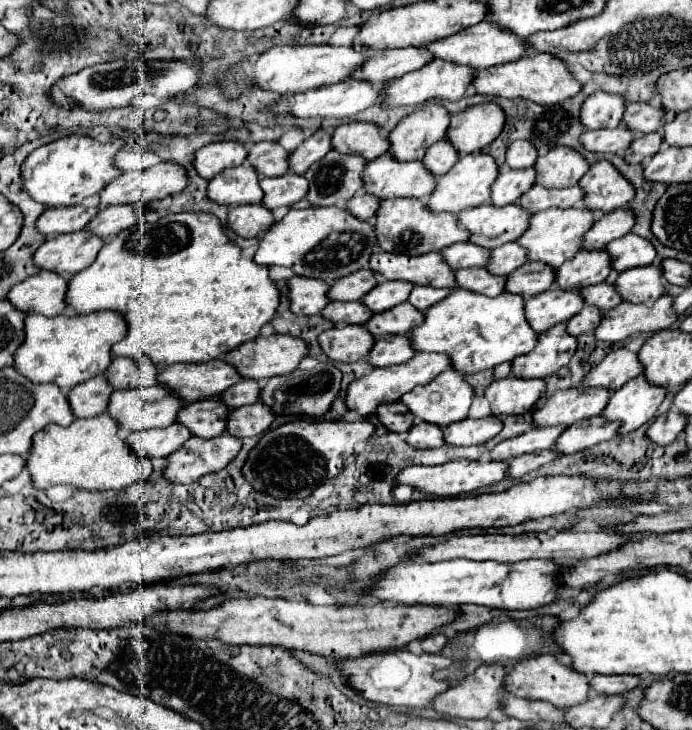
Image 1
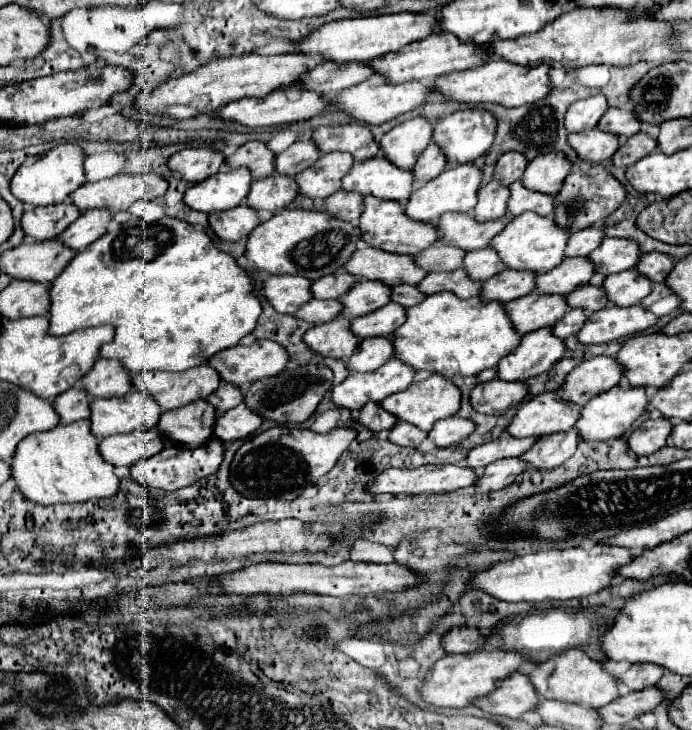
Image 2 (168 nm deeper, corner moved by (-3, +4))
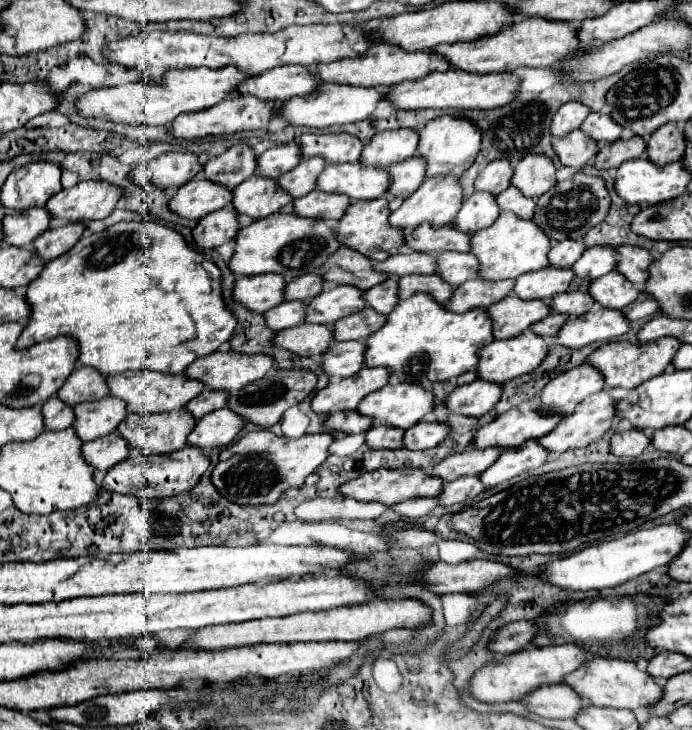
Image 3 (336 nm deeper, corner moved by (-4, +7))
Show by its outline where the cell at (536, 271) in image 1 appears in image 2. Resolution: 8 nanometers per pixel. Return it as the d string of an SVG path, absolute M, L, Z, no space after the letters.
M503 270L481 284L479 298L483 302L509 302L521 298L535 288L535 274L527 270Z

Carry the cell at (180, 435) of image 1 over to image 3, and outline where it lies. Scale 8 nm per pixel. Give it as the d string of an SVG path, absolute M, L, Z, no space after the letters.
M116 431L82 445L82 455L96 469L114 467L116 463L124 461L130 455L130 451L132 451L132 447L128 445L128 441L124 441L124 437Z

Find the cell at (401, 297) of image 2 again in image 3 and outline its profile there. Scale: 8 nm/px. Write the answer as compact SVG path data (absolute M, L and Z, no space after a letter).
M392 277L392 279L386 279L384 283L368 289L364 293L364 299L368 301L368 307L388 315L388 311L392 311L396 305L398 305L398 277Z

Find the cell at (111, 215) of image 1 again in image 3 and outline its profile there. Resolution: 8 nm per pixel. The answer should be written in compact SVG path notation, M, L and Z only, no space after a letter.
M68 223L58 229L48 229L34 241L34 251L42 259L56 259L64 255L64 251L72 249L74 243L82 237L86 225L84 223Z

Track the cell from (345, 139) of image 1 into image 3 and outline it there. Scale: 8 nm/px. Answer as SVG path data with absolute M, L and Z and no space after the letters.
M304 133L300 149L304 157L322 155L328 163L354 163L360 159L364 143L350 133Z

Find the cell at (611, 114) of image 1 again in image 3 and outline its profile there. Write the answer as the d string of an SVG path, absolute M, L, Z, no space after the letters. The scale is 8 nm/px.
M564 103L552 121L552 135L564 137L574 129L580 129L584 117L590 115L590 107L584 103Z

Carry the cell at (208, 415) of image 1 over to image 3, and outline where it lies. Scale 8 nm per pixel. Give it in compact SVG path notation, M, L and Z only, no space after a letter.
M186 409L156 415L130 413L118 427L120 435L134 447L154 453L174 453L188 443L196 419Z

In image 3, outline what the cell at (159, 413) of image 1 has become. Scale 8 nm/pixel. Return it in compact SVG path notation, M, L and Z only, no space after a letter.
M112 395L98 401L80 403L74 407L74 413L76 413L74 429L84 443L116 431L118 425L128 415L126 403Z

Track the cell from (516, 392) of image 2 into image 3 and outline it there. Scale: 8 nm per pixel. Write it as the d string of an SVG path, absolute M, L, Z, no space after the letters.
M476 379L474 383L456 387L448 395L446 403L454 413L468 415L468 417L482 417L484 413L494 409L500 399L502 399L502 385Z

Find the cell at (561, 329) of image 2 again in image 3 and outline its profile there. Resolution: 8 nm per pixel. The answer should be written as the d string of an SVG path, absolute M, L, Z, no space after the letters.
M552 313L548 315L548 319L542 319L540 323L532 325L530 329L542 337L556 337L556 333L560 331L560 327L568 321L568 315L562 315L562 313Z

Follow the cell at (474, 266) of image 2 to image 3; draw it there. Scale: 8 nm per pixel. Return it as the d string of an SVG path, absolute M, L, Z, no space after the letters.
M444 251L438 257L438 273L444 281L458 287L460 283L478 277L480 261L474 253L458 253L458 251Z

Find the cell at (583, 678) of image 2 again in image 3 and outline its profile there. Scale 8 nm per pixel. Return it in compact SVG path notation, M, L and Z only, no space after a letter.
M590 657L576 671L568 673L562 683L572 687L582 699L590 701L592 705L632 709L632 711L656 703L656 699L660 699L662 695L662 687L652 677L638 671L632 661L606 659L606 657Z

